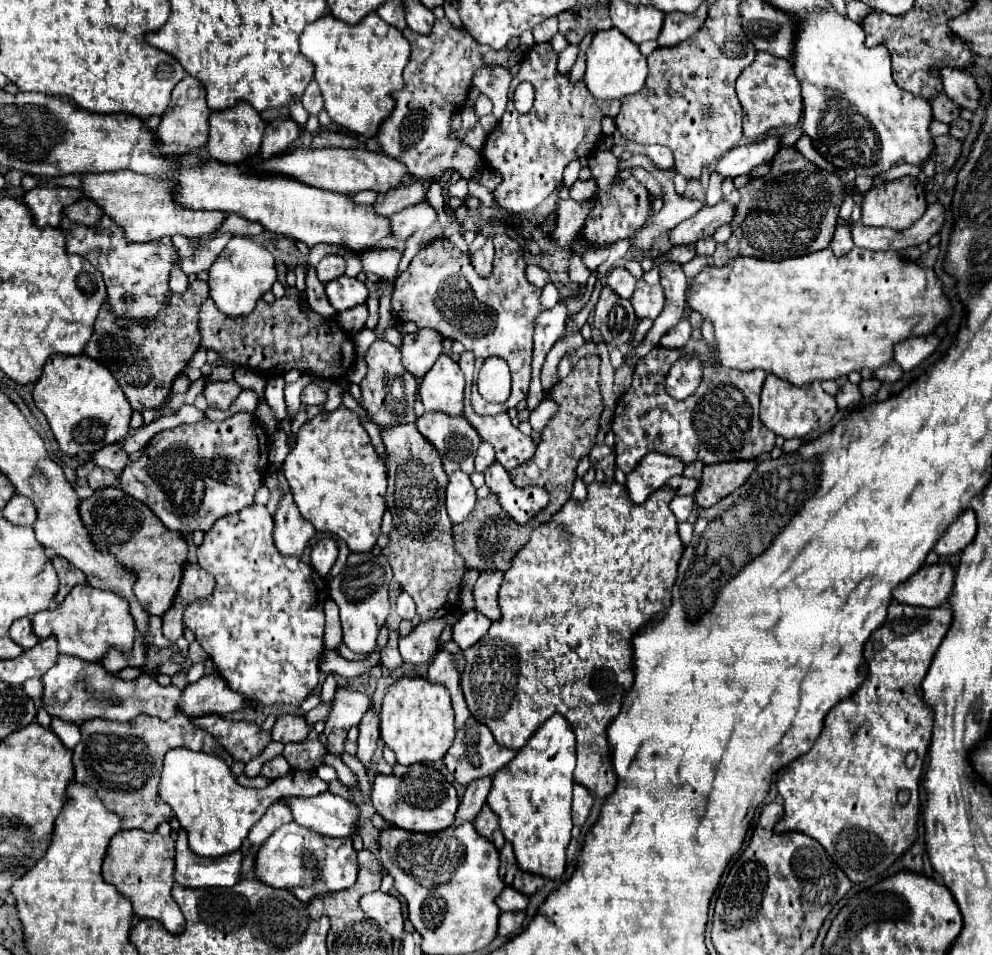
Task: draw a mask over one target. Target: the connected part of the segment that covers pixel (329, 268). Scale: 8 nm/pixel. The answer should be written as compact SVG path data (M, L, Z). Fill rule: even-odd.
M330 254L330 256L322 258L320 264L316 266L316 274L322 284L344 276L344 272L346 272L346 260L340 254Z

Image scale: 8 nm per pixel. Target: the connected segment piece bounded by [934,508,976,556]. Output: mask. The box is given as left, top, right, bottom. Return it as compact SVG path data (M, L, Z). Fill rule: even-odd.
M968 508L964 510L964 514L960 514L960 518L956 518L956 522L952 522L952 526L948 526L948 530L936 542L934 552L938 552L940 556L962 552L974 540L974 536L976 536L976 514L972 508Z

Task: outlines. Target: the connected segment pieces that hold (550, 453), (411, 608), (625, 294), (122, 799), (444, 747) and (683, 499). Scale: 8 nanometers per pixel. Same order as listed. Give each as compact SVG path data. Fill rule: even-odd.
M582 356L574 364L572 372L564 380L554 384L554 388L550 390L550 396L558 402L560 410L544 426L534 456L510 472L510 480L516 486L540 486L550 494L548 506L542 508L540 514L536 514L536 518L532 518L532 522L526 524L528 528L534 528L536 524L552 518L566 504L566 500L572 494L574 470L578 466L578 460L590 454L590 450L596 444L598 420L604 408L600 388L598 388L598 368L600 368L600 356Z
M400 592L398 600L396 600L396 612L400 614L400 618L404 618L404 620L412 620L414 614L416 614L416 604L412 602L412 596Z
M614 268L606 276L606 286L622 298L632 298L632 290L636 290L636 278L626 268Z
M140 714L140 718L134 718L132 722L96 718L84 722L80 730L82 740L74 748L76 780L96 788L104 806L108 806L122 818L124 830L140 828L152 832L160 822L166 822L174 816L170 806L158 796L162 760L168 750L184 746L198 752L212 752L214 756L224 758L228 766L234 764L232 756L228 756L228 752L224 752L208 732L192 726L186 716L174 716L166 722L148 714Z
M398 678L388 688L382 702L380 736L404 766L440 760L454 742L454 712L448 690L442 684L428 682L426 678Z
M676 496L670 502L670 510L674 512L678 522L686 522L688 520L688 516L692 512L692 506L694 506L694 498L692 496Z

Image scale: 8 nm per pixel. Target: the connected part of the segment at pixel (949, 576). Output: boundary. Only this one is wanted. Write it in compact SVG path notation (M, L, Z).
M938 562L920 568L908 582L896 586L892 596L900 604L936 608L948 600L954 586L954 568L948 562Z

